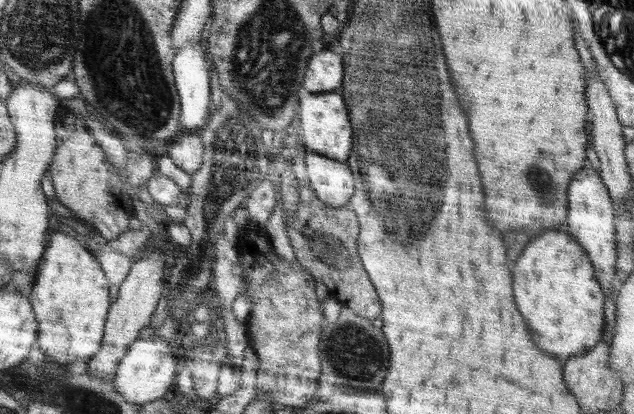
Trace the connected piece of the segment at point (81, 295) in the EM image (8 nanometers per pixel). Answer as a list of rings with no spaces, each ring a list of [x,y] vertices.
[[[58,231],[47,237],[49,243],[45,246],[41,261],[36,266],[31,295],[31,301],[37,323],[38,344],[40,350],[56,362],[90,361],[100,350],[105,322],[110,308],[109,286],[111,283],[105,277],[100,263],[93,253],[80,245],[74,237]]]

